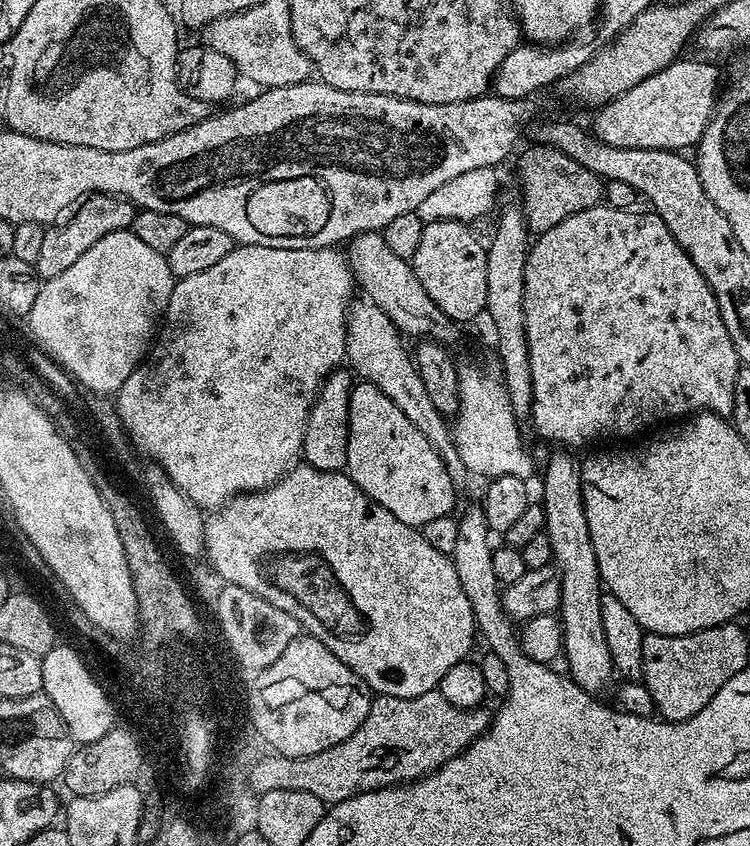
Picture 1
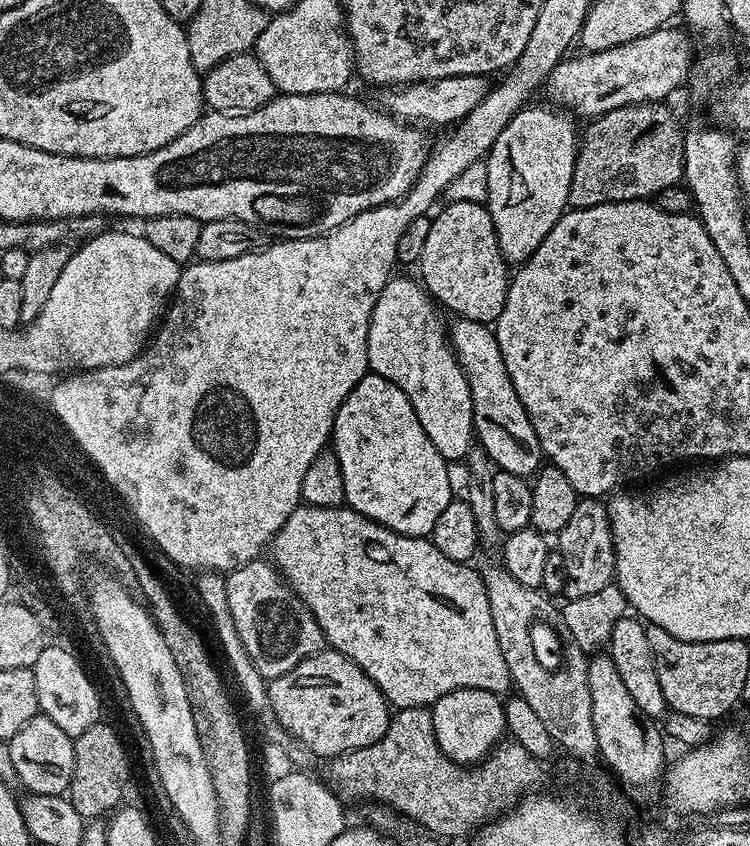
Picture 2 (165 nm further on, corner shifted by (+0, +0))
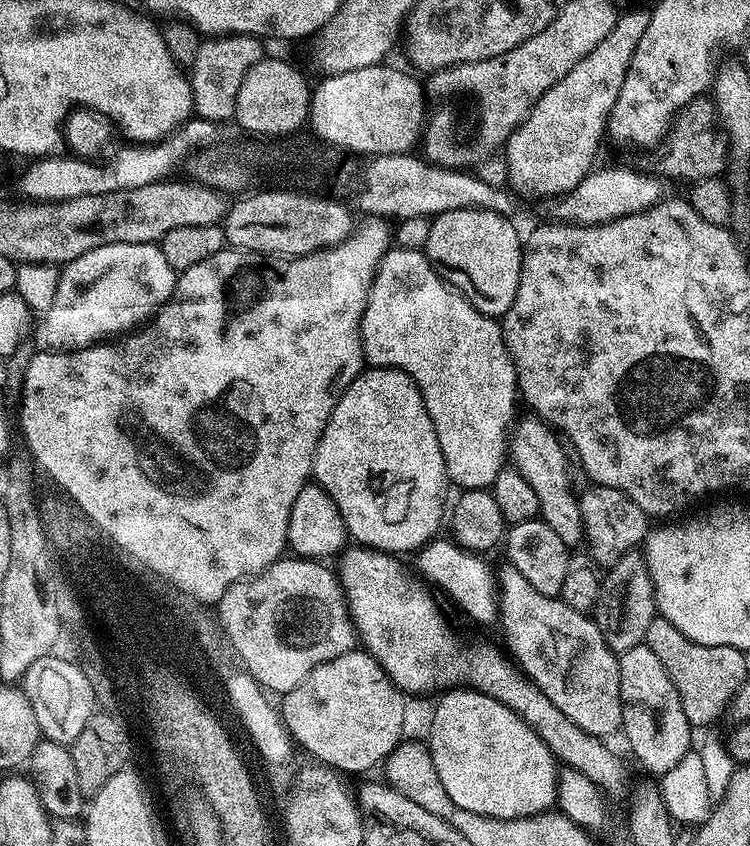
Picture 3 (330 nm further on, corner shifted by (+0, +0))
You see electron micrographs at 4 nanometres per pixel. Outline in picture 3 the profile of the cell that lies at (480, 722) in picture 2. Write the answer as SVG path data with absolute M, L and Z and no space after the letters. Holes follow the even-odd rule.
M467 686L453 688L437 700L426 743L454 806L509 820L537 816L555 805L558 761L510 706Z

